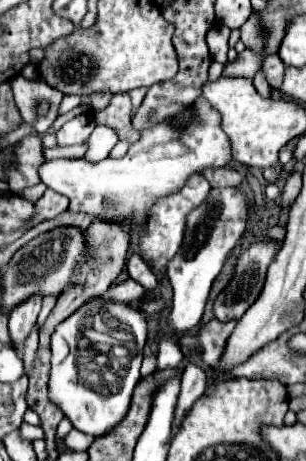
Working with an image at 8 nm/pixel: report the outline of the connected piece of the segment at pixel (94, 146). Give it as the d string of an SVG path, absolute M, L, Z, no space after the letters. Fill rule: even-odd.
M97 126L95 132L89 136L87 144L89 144L89 150L87 150L87 160L89 162L99 162L103 158L109 156L111 148L117 144L117 134L113 134L111 128L107 126Z

